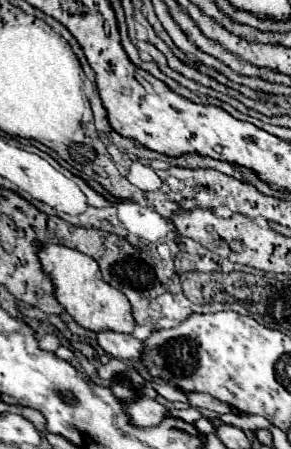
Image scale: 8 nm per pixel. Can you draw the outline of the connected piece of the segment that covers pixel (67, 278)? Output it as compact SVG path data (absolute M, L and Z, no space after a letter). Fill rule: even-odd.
M48 244L46 248L40 250L40 262L42 262L44 272L48 272L56 284L58 302L80 326L94 332L112 330L112 332L132 334L136 322L132 318L130 302L122 292L118 292L116 288L110 288L110 284L102 280L96 260L92 260L90 256L78 250L72 250L60 244Z

